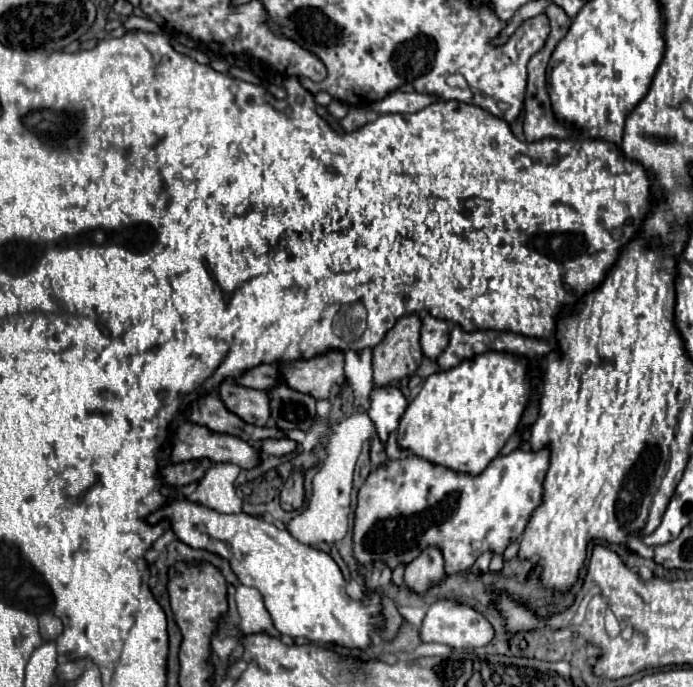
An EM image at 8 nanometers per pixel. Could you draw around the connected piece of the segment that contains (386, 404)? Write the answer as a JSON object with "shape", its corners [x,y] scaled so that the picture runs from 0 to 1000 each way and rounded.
{"shape":[[[554,562],[554,565],[540,565],[534,571],[531,606],[537,608],[551,646],[557,646],[563,629],[574,623],[574,611],[583,603],[586,591],[589,585],[574,565]]]}

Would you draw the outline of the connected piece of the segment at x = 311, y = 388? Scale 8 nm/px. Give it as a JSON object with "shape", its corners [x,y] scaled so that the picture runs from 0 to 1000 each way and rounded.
{"shape":[[[476,509],[468,518],[447,524],[413,527],[404,536],[413,559],[436,574],[447,574],[456,582],[473,582],[479,562],[496,562],[496,515]]]}

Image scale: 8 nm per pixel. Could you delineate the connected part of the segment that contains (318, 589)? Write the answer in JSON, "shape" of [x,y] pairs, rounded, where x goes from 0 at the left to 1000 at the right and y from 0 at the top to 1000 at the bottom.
{"shape":[[[251,728],[240,734],[222,745],[214,760],[225,763],[234,754],[245,757],[248,771],[266,792],[312,803],[332,818],[346,850],[372,856],[398,917],[410,926],[439,926],[447,934],[528,943],[537,934],[534,914],[548,914],[551,908],[548,859],[566,844],[566,830],[551,818],[540,818],[537,833],[531,836],[528,853],[534,865],[522,873],[508,873],[499,865],[496,838],[476,806],[430,789],[416,771],[404,771],[378,754],[352,745],[317,748],[271,728]]]}

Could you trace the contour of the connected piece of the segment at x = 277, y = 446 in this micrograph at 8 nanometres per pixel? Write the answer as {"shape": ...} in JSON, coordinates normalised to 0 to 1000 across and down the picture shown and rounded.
{"shape":[[[407,638],[407,640],[381,640],[378,649],[375,649],[375,655],[381,661],[390,661],[390,664],[413,664],[413,661],[421,661],[427,649],[430,646],[424,640]]]}

